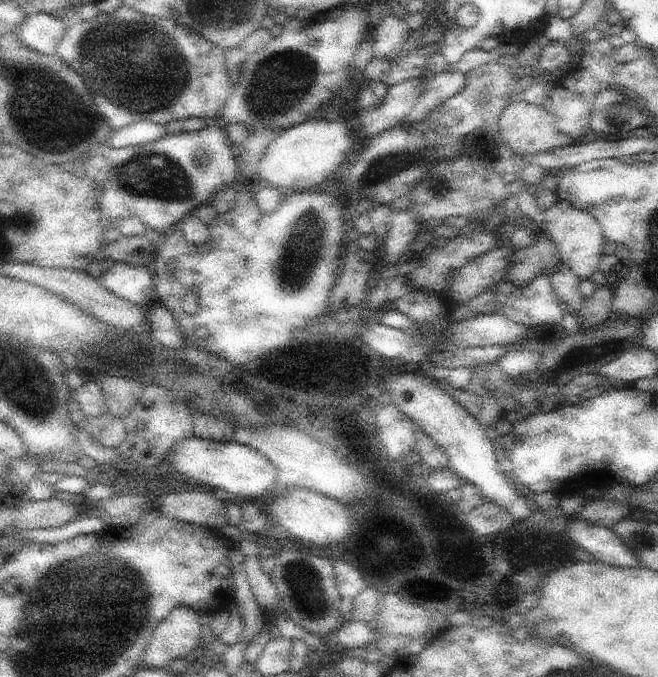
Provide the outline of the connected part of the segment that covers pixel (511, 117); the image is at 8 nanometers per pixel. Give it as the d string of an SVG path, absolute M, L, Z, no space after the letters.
M518 93L512 94L510 104L504 109L499 120L499 131L506 146L514 154L535 155L576 144L573 138L558 130L551 112L548 112L544 107L530 104L519 97L520 94Z

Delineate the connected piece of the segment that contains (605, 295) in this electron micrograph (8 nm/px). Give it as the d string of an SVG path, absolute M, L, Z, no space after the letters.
M602 285L597 286L594 292L585 298L580 310L580 322L587 322L584 328L601 325L611 315L614 295L612 288Z

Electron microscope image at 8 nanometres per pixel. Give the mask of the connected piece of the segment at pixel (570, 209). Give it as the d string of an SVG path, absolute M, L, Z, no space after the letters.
M559 199L545 211L545 226L538 232L554 242L560 254L560 260L566 263L580 277L586 280L598 270L607 238L604 236L600 223L589 213L569 202Z

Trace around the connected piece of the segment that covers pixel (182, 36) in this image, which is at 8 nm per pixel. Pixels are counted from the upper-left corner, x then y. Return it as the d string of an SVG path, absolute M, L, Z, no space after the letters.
M127 4L118 7L112 14L100 13L94 20L79 20L67 27L56 53L76 74L82 76L98 112L106 116L112 134L138 120L166 125L172 120L184 121L195 116L207 120L221 118L235 87L226 70L226 50L198 36L192 28L176 24L170 18L148 16Z

